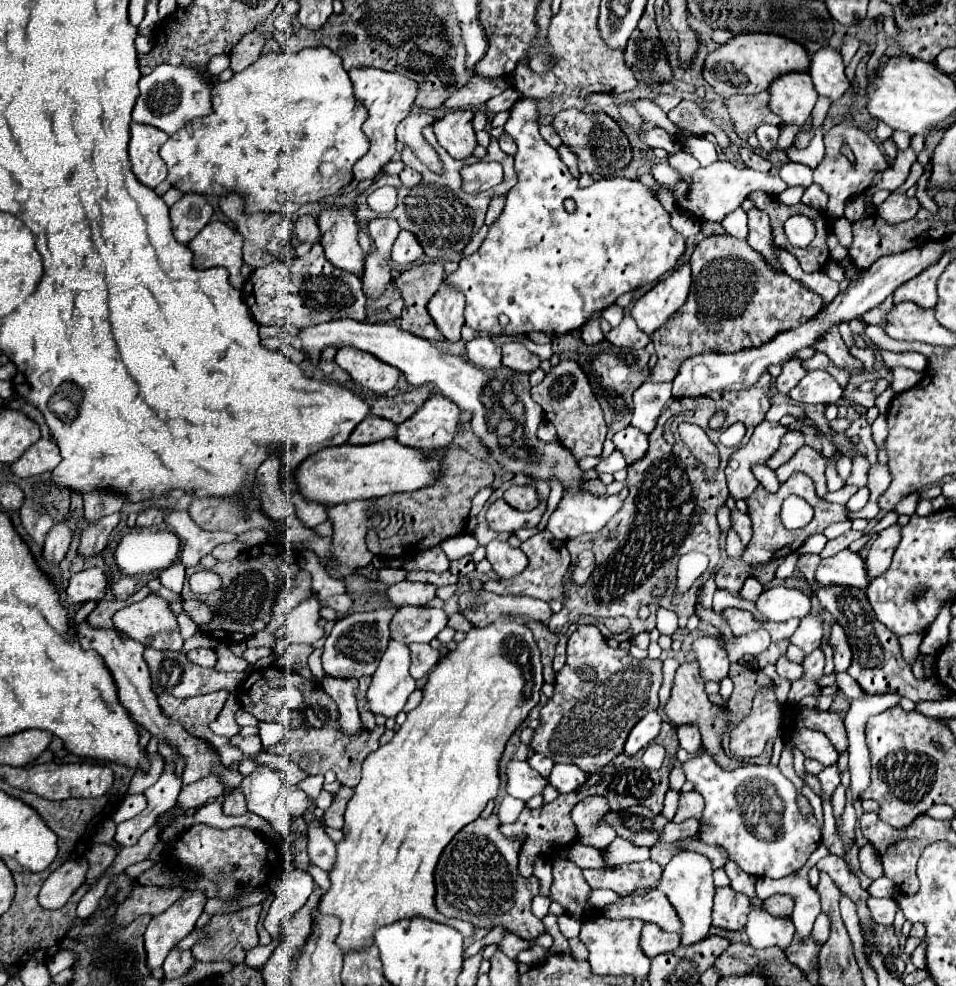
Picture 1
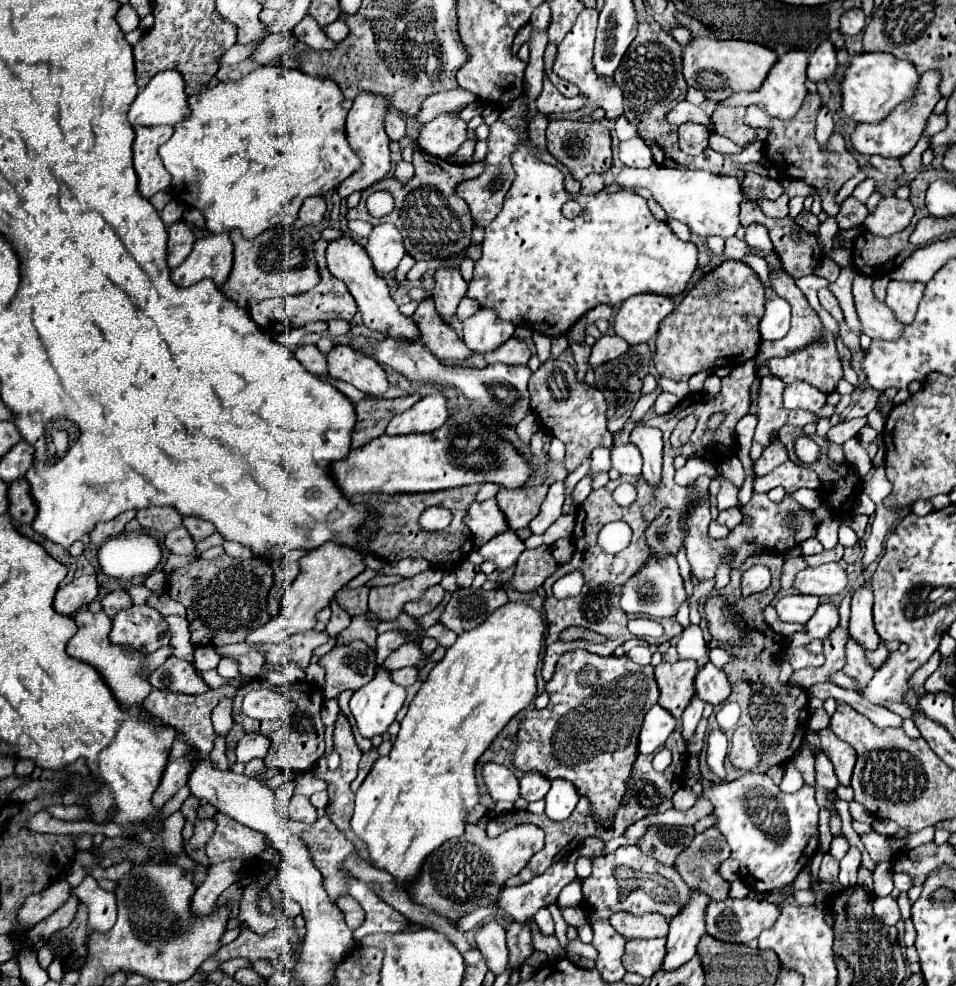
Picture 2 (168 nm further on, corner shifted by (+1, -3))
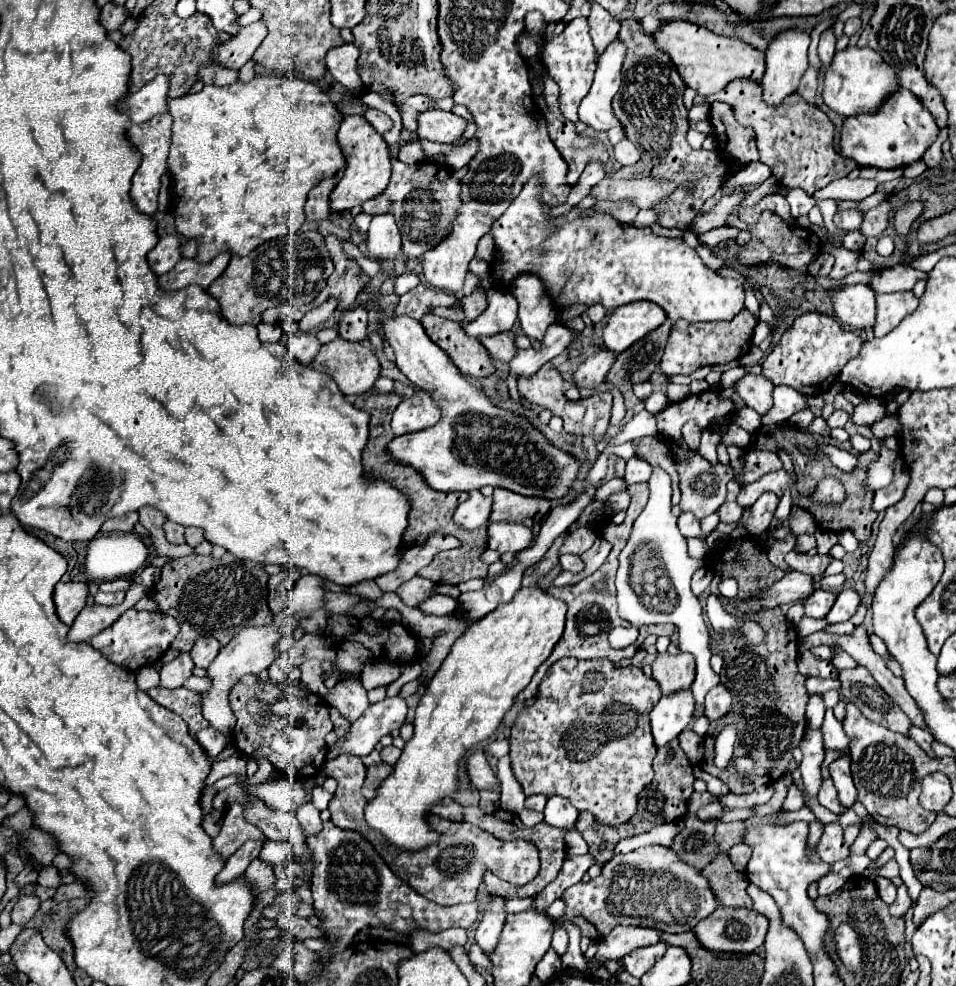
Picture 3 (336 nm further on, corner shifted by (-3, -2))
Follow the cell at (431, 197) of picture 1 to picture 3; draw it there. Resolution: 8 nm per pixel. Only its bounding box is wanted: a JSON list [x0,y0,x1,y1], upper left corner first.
[362,162,460,258]

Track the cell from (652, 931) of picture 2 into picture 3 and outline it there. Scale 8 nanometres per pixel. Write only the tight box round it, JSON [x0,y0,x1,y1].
[594,926,660,966]

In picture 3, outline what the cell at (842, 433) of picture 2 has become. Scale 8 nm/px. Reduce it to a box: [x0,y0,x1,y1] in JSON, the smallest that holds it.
[872,416,900,438]

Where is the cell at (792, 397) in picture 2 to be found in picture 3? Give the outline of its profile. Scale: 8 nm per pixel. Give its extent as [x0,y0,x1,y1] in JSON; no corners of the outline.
[762,386,806,426]

